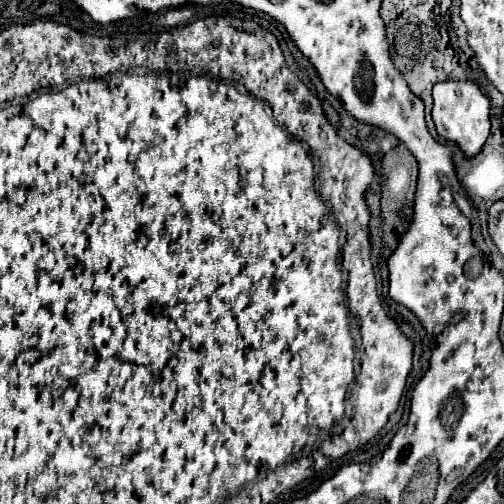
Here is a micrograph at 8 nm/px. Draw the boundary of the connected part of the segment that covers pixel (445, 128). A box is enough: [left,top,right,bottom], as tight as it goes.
[433,80,489,158]

